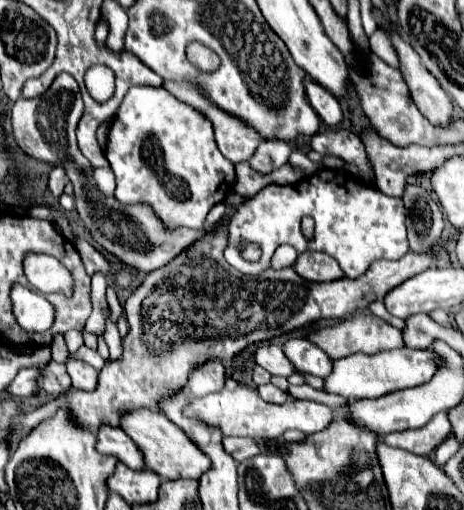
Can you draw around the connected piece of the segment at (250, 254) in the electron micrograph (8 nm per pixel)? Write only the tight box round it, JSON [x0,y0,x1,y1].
[239,243,261,261]

